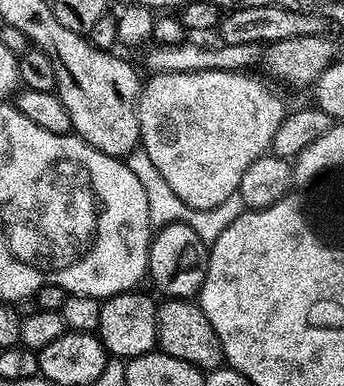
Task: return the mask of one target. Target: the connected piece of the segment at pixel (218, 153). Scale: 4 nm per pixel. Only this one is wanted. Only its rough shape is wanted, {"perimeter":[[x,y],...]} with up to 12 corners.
{"perimeter":[[247,71],[152,74],[142,150],[209,212],[271,149],[284,100]]}

